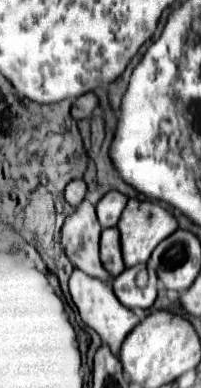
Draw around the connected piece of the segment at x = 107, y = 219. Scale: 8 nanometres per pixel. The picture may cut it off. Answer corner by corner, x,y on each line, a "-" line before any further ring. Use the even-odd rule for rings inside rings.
109,191
99,203
97,203
97,217
103,229
115,227
123,209
127,205
127,197
119,191

